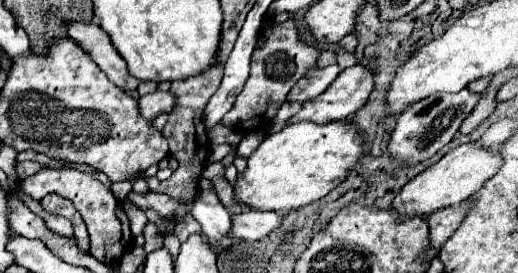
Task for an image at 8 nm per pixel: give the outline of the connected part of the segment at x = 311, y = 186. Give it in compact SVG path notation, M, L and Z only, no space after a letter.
M300 121L286 125L282 131L268 135L248 157L246 171L238 173L234 183L234 201L236 205L248 205L258 211L288 213L290 209L300 209L340 185L360 157L362 133L348 121L326 125Z

